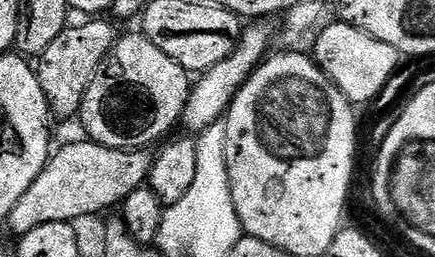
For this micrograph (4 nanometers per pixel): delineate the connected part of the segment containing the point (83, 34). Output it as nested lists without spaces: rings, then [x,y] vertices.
[[[94,17],[89,21],[78,22],[82,23],[76,24],[75,27],[74,24],[66,26],[60,37],[56,37],[56,41],[52,41],[48,49],[44,49],[36,63],[40,89],[44,89],[44,97],[51,112],[62,119],[70,119],[73,115],[75,118],[81,112],[86,90],[96,69],[120,38],[120,31],[113,27],[115,24],[109,18]]]

